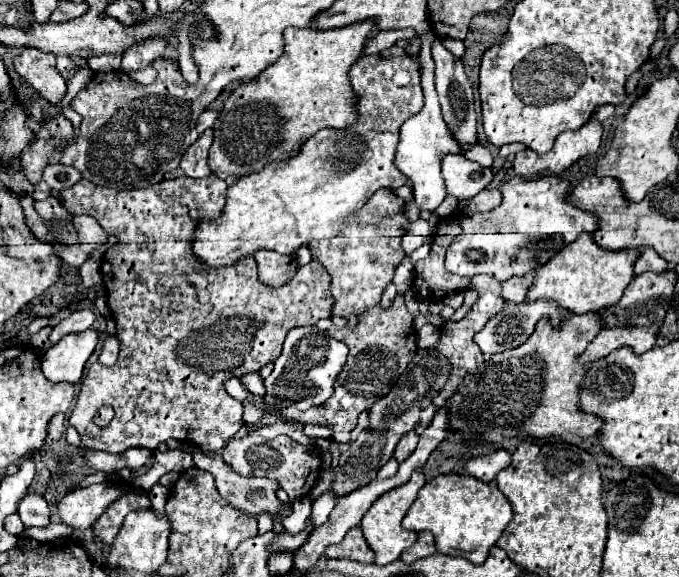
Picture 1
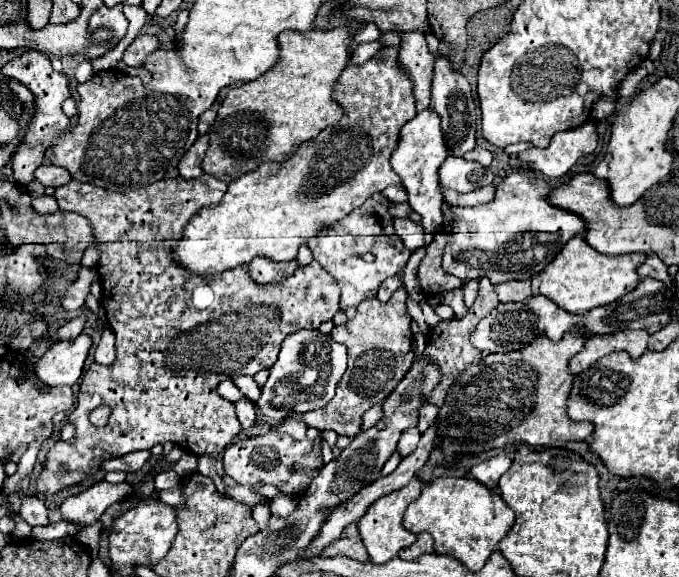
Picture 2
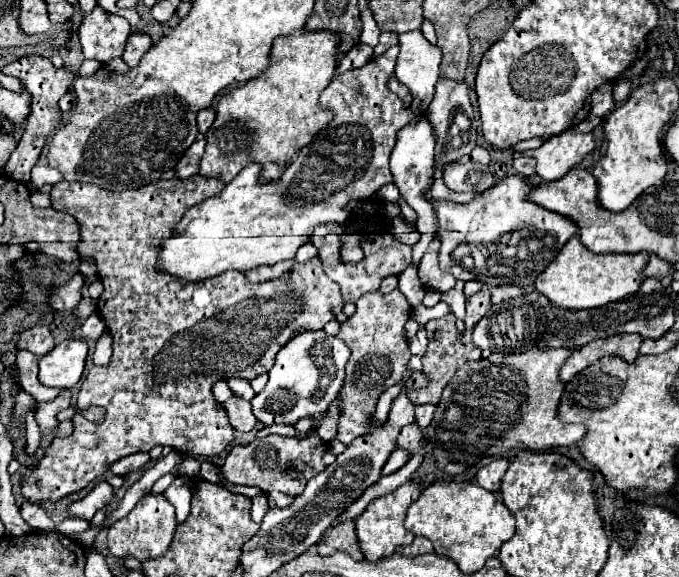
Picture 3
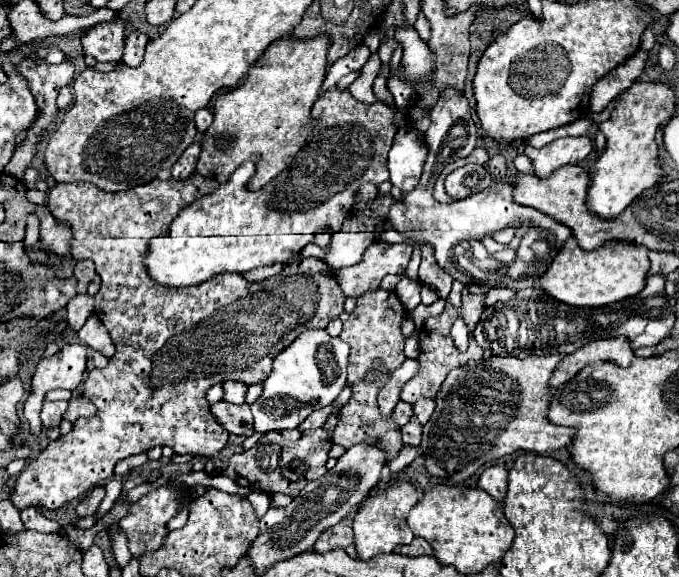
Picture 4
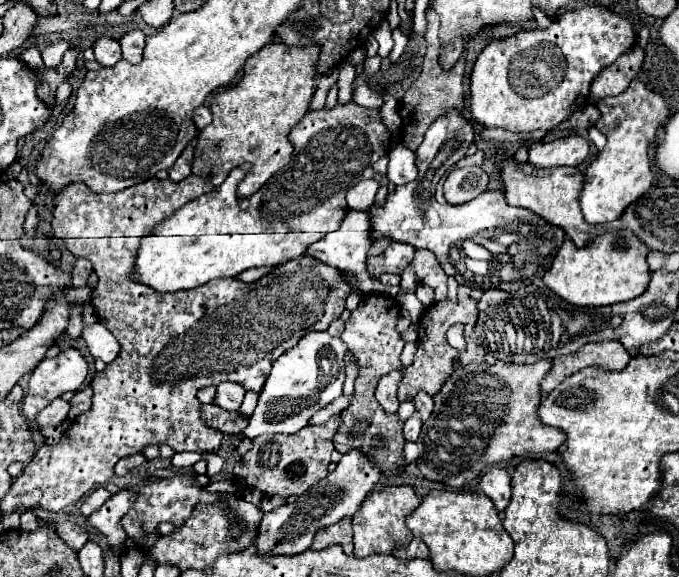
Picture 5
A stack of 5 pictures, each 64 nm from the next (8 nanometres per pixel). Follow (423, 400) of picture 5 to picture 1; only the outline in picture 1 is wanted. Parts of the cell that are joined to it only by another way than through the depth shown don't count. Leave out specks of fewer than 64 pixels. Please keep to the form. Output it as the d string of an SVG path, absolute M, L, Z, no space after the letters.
M428 406L428 408L424 408L424 410L420 412L420 422L418 422L418 426L416 426L416 432L418 432L418 434L420 434L420 432L424 432L424 430L428 428L428 424L432 422L434 412L436 412L436 408L434 408L434 406Z

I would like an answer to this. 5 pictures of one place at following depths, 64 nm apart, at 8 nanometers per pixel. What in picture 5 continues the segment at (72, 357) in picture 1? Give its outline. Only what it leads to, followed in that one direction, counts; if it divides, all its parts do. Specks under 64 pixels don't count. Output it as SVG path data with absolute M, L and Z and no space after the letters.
M66 348L56 358L44 358L30 376L30 390L22 402L24 416L34 422L36 414L64 392L76 392L86 380L88 364L78 348Z

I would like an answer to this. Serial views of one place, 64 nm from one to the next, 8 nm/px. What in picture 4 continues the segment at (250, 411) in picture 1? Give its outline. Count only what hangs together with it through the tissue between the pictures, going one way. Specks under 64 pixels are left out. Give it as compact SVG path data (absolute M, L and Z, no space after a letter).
M216 402L212 404L212 414L228 428L230 434L242 434L250 436L254 434L254 424L252 412L248 404L232 404L232 402Z

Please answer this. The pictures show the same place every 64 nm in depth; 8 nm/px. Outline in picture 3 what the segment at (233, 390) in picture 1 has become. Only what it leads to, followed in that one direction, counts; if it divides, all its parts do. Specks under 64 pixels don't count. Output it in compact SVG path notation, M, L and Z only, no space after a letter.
M218 380L218 382L214 384L212 392L214 392L216 400L220 400L220 402L228 402L230 398L234 398L234 392L228 388L228 382L226 382L226 380Z

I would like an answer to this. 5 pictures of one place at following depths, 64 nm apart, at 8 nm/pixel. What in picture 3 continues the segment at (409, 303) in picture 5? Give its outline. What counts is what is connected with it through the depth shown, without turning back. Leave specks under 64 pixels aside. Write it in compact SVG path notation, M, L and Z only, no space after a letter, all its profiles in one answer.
M410 264L398 278L400 278L398 288L400 288L402 294L408 298L410 306L412 306L412 308L420 306L420 304L422 304L422 298L424 298L426 292L424 292L420 280L418 280L418 270L416 270L416 266Z

